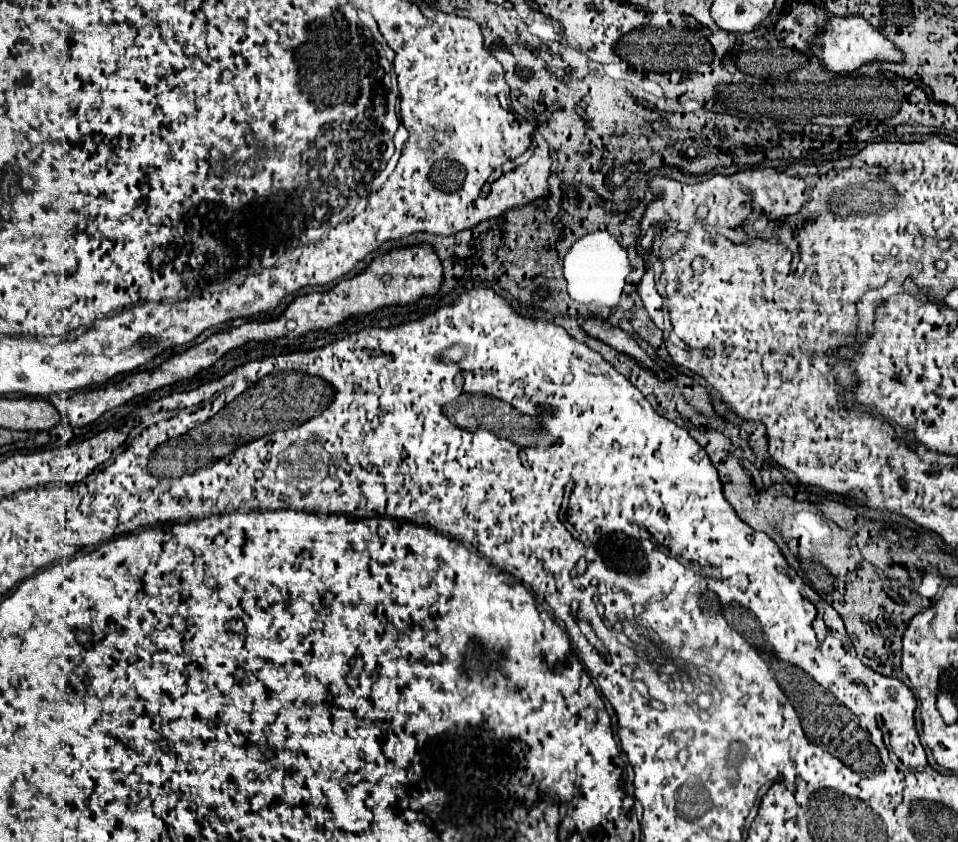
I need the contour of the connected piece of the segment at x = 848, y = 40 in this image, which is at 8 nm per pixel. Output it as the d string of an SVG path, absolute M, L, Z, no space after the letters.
M831 18L827 24L827 34L825 34L825 50L823 50L823 64L831 72L853 72L855 68L869 64L873 60L891 60L899 62L901 52L887 40L883 38L871 24L867 24L863 18Z

